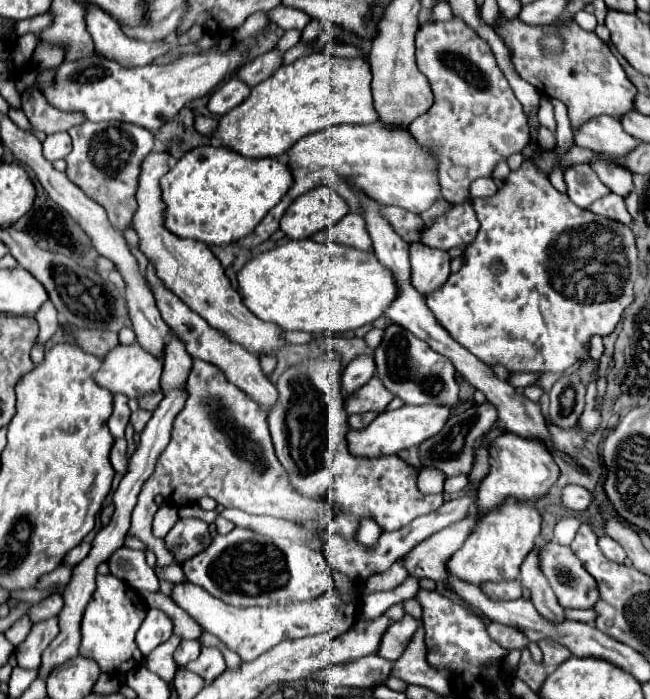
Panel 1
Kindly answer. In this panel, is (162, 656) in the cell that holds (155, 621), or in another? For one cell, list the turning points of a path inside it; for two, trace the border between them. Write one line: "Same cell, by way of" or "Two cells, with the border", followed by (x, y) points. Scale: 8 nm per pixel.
Two cells, with the border (145, 657), (151, 654), (152, 650), (156, 649), (156, 646), (166, 642), (173, 634)

